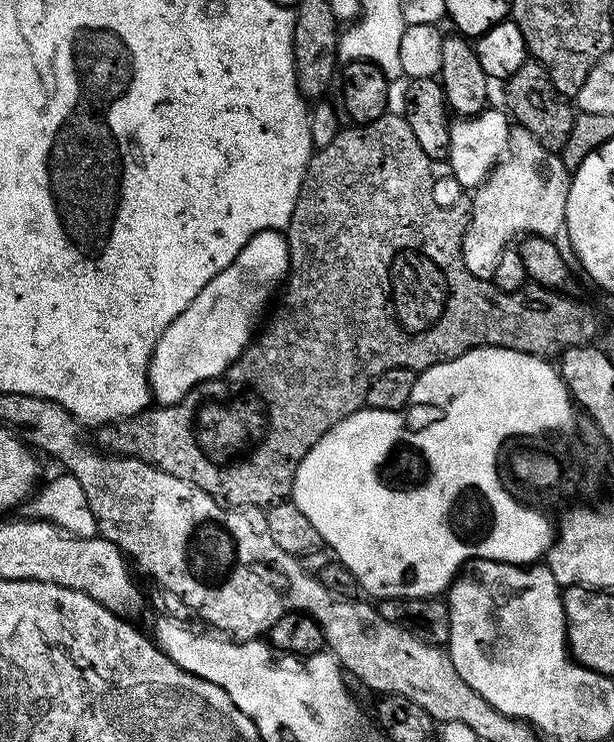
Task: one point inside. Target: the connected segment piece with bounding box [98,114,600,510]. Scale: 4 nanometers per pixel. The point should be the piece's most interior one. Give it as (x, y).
(376, 280)

